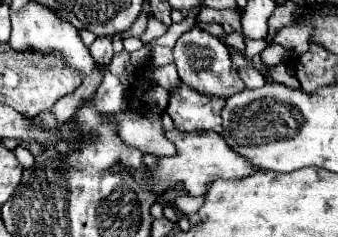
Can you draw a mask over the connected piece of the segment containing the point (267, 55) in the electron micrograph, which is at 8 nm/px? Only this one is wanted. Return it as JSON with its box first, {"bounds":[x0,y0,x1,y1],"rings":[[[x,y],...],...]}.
{"bounds":[260,44,288,66],"rings":[[[270,44],[270,46],[266,46],[260,56],[262,56],[262,60],[264,60],[266,66],[278,66],[278,64],[286,62],[286,58],[288,58],[286,50],[284,50],[280,44]]]}

